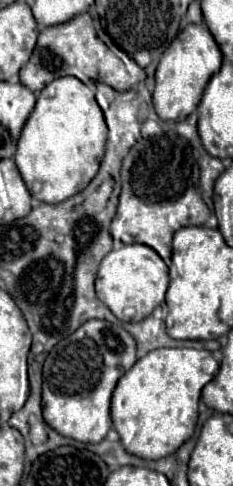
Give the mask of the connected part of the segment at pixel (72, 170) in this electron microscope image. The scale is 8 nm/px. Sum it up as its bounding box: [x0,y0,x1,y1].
[16,76,108,204]

